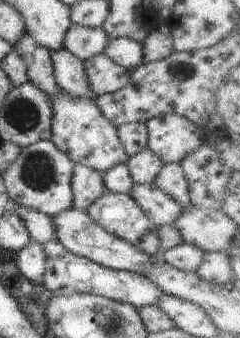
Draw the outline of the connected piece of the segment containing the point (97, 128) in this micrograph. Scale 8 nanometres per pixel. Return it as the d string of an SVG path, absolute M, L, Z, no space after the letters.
M63 92L51 95L49 103L53 107L50 141L59 151L63 151L74 165L85 165L102 174L107 173L113 165L126 164L129 156L117 137L117 129L101 114L94 101L85 97L71 97L69 93Z

